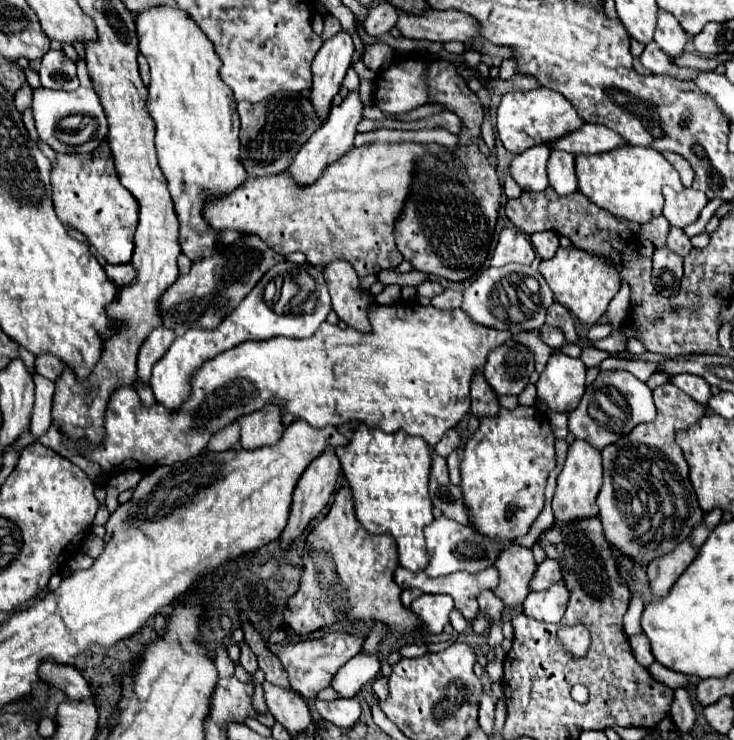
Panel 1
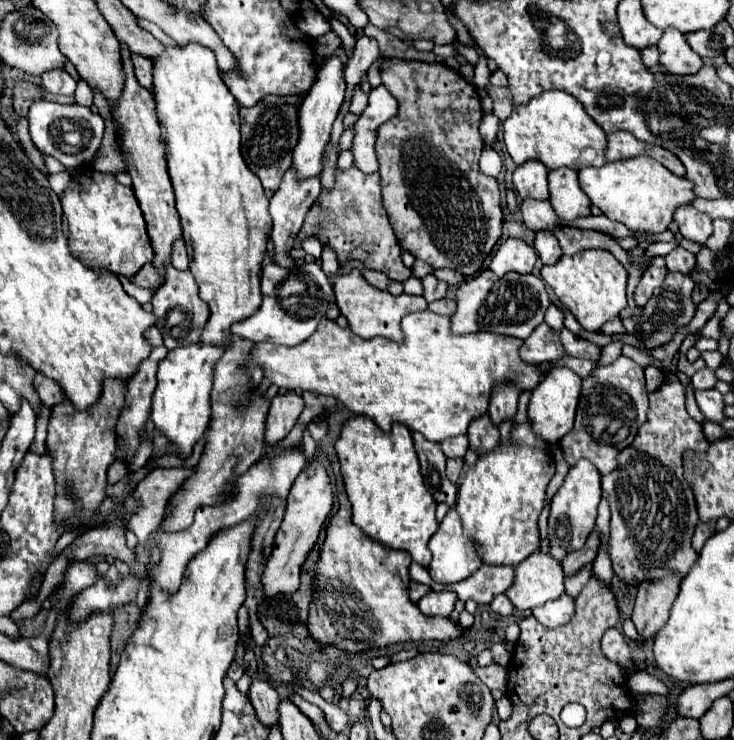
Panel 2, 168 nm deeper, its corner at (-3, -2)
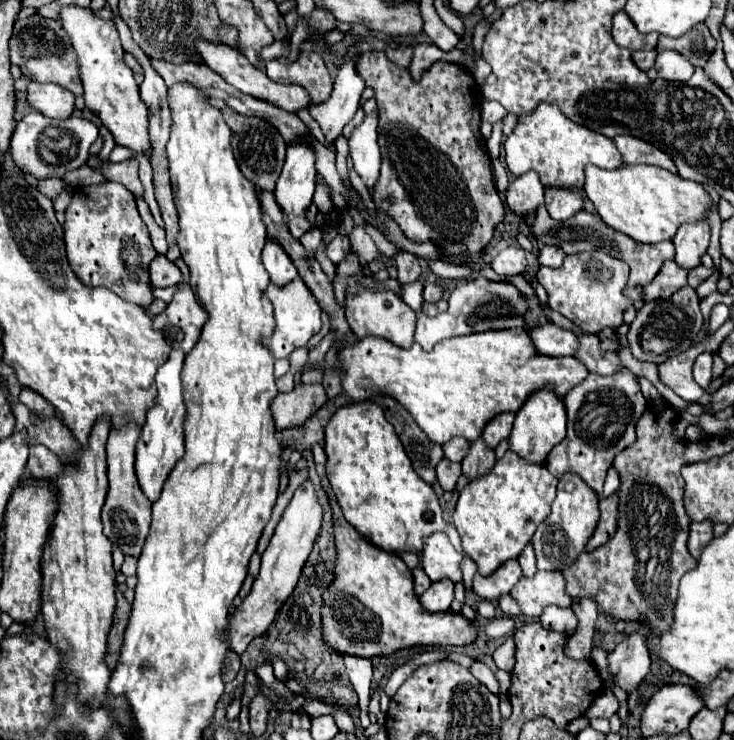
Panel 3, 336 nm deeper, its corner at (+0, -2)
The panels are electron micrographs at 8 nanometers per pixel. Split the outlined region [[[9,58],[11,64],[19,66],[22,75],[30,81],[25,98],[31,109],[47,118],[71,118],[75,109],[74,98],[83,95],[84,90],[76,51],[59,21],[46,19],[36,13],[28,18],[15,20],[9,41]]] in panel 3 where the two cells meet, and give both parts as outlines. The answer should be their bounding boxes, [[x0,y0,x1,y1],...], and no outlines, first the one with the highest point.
[[9,13,84,97],[25,81,74,120]]

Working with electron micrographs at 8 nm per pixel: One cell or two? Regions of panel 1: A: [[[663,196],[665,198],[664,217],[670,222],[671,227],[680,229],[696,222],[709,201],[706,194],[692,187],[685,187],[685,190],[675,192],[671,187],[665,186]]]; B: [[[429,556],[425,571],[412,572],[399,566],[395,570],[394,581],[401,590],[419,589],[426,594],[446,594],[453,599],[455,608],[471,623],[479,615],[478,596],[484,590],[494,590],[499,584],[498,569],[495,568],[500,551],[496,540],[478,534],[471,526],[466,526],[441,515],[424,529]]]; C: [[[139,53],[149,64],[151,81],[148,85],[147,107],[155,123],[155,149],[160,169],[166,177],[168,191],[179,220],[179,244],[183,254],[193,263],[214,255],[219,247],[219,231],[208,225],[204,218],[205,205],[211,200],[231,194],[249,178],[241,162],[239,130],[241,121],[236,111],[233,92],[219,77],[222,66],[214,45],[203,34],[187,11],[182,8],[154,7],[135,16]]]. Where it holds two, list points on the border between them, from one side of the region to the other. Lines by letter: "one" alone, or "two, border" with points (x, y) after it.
A: one
B: two, border (494, 565), (485, 567), (477, 572), (458, 570), (438, 577), (431, 577), (424, 572)
C: one

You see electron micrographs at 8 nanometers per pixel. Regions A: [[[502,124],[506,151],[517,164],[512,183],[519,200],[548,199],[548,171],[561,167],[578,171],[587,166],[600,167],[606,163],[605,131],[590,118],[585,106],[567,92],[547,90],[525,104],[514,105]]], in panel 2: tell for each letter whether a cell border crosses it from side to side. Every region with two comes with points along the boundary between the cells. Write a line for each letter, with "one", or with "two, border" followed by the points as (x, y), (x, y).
A: two, border (517, 165), (534, 158), (539, 160), (548, 170)

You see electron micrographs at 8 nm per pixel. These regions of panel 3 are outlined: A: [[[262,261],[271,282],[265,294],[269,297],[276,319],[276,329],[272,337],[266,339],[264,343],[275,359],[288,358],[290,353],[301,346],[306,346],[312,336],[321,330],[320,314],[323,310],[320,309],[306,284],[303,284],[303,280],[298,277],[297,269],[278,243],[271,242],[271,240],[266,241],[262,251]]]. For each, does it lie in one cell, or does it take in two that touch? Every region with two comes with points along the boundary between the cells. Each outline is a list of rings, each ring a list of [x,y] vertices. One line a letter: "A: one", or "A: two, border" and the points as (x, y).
A: two, border (297, 277), (280, 286), (271, 283)

